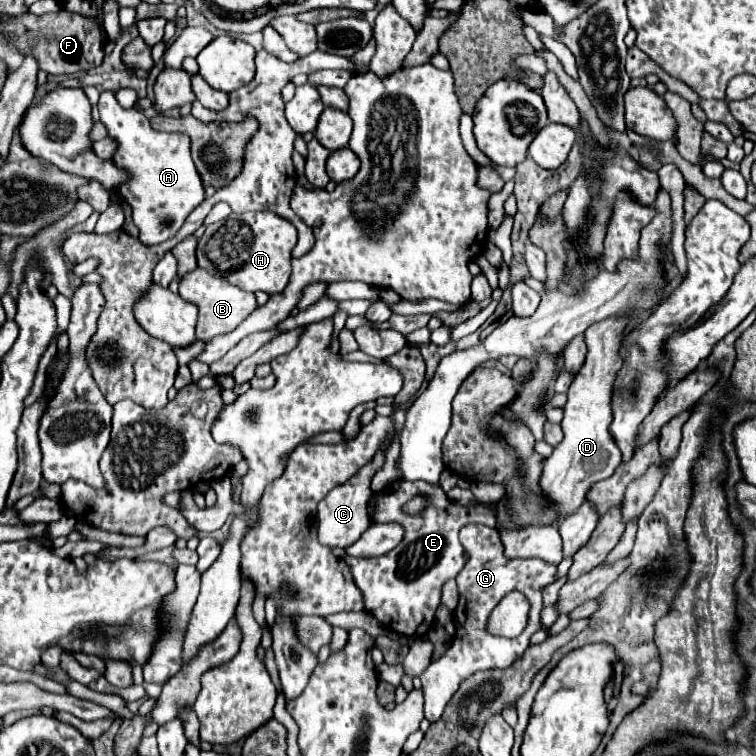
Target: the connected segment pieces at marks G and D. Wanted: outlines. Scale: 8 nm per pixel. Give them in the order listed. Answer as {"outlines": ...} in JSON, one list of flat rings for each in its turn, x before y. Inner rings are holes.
{"outlines":[[[467,524,461,528,459,538,471,558,463,566,461,574,455,578,459,588,459,604,453,612,453,624,455,624,453,644,441,660,429,664,429,668,421,674,423,696,425,696,425,718,429,722,437,722,441,718,445,706,459,690,461,682,467,680,471,674,479,670,491,670,491,668,499,668,499,670,509,668,515,660,523,656,531,636,541,630,541,610,543,610,541,592,545,586,557,580,557,564,549,564,541,558,513,558,513,560,507,558,503,554,503,544,497,540,495,528,487,528,481,524],[511,590,519,590,529,598,531,602,529,624,513,640,495,638,485,632,485,624,491,610,497,606,497,602]],[[609,318,589,326,583,332,587,344,587,360,567,392,569,400,565,404,565,418,561,422,565,438,559,446,555,446,553,454,545,460,541,478,543,492,551,498,551,502,555,502,561,514,559,520,571,516,585,500,587,490,595,482,613,476,615,468,621,464,621,450,617,448,609,434,609,424,613,420,611,414,613,380,621,368,619,344,627,324,629,324,627,318]]]}

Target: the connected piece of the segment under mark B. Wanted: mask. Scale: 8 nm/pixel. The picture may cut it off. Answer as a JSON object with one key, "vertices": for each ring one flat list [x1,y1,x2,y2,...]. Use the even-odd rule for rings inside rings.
{"vertices":[[197,268,191,274,187,274,185,278,181,278,179,282,179,294,183,300,195,304,199,308,199,322,197,322,197,338,207,342,213,336,219,334,227,334,231,330,235,330,255,308,255,294,251,292,243,292,237,286,227,284,223,278,215,278,211,274,207,274,205,270]]}

